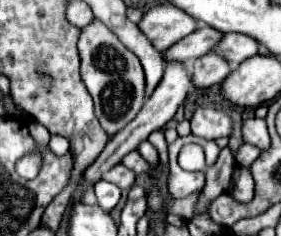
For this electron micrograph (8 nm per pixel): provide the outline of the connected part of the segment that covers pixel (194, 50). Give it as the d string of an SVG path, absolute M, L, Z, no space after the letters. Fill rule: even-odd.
M201 25L193 35L187 35L179 43L175 43L175 47L167 49L165 59L189 63L197 57L207 55L215 47L215 43L219 43L219 39L223 39L223 33L219 33L217 29L213 29L209 25Z

